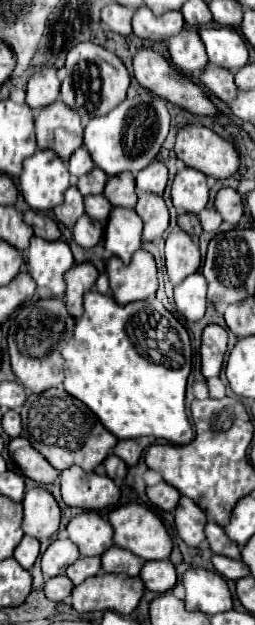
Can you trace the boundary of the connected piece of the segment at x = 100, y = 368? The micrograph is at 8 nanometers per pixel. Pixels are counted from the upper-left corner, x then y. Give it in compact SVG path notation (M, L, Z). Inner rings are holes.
M95 290L87 292L85 314L77 320L73 338L61 350L61 356L65 360L65 390L87 404L119 440L141 436L163 438L171 444L189 444L193 440L193 428L185 414L185 386L191 372L189 334L155 296L121 306L111 296Z

